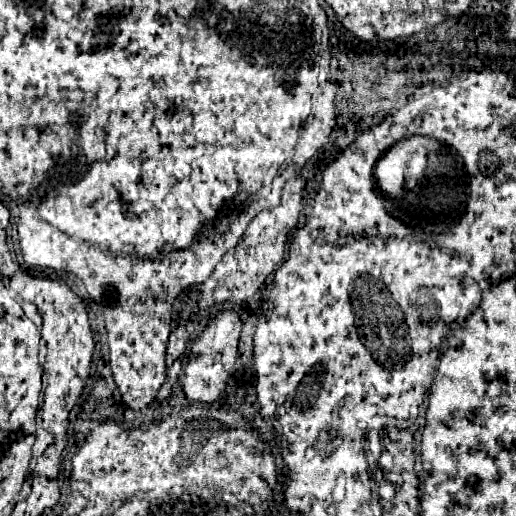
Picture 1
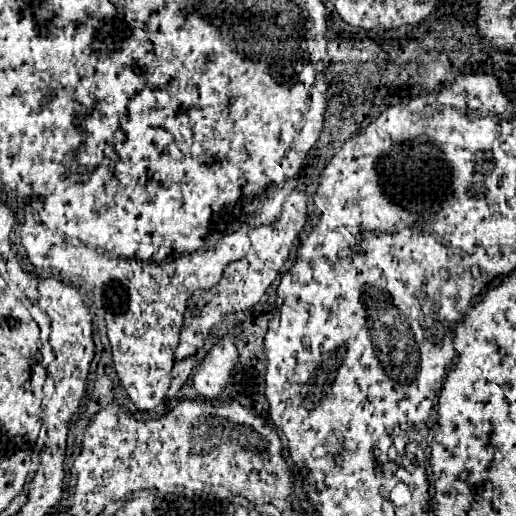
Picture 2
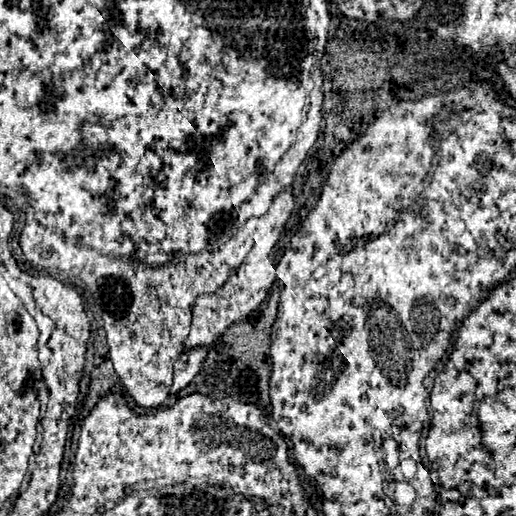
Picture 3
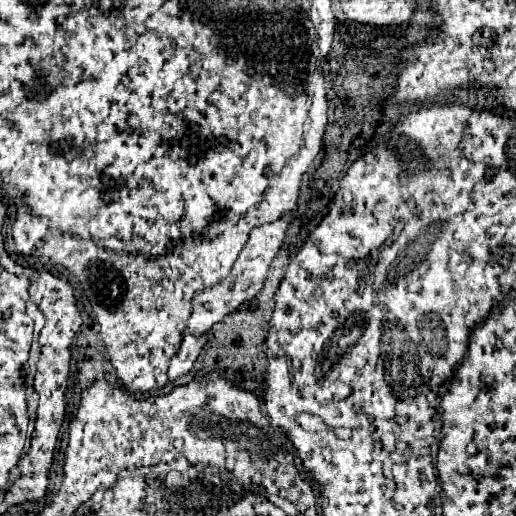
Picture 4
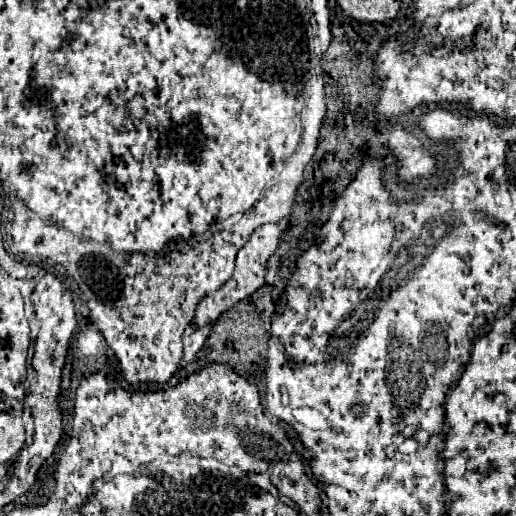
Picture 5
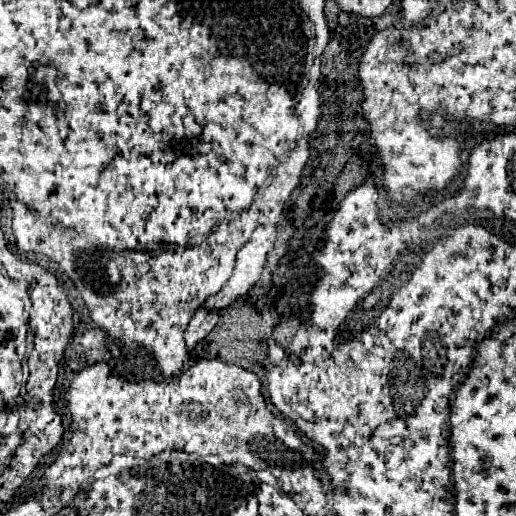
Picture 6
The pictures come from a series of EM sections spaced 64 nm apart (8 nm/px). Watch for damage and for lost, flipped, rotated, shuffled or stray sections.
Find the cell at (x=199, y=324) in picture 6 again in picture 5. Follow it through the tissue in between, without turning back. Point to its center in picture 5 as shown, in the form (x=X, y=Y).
(x=194, y=338)

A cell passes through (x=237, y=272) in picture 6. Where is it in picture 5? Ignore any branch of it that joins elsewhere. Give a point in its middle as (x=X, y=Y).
(x=252, y=260)

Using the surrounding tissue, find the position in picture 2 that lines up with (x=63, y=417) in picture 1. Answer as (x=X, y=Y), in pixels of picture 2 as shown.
(x=68, y=422)

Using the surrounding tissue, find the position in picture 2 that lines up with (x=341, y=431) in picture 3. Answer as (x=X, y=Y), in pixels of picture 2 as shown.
(x=340, y=429)

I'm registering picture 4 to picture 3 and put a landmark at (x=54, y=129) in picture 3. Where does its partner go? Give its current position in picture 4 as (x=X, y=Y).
(x=48, y=122)

